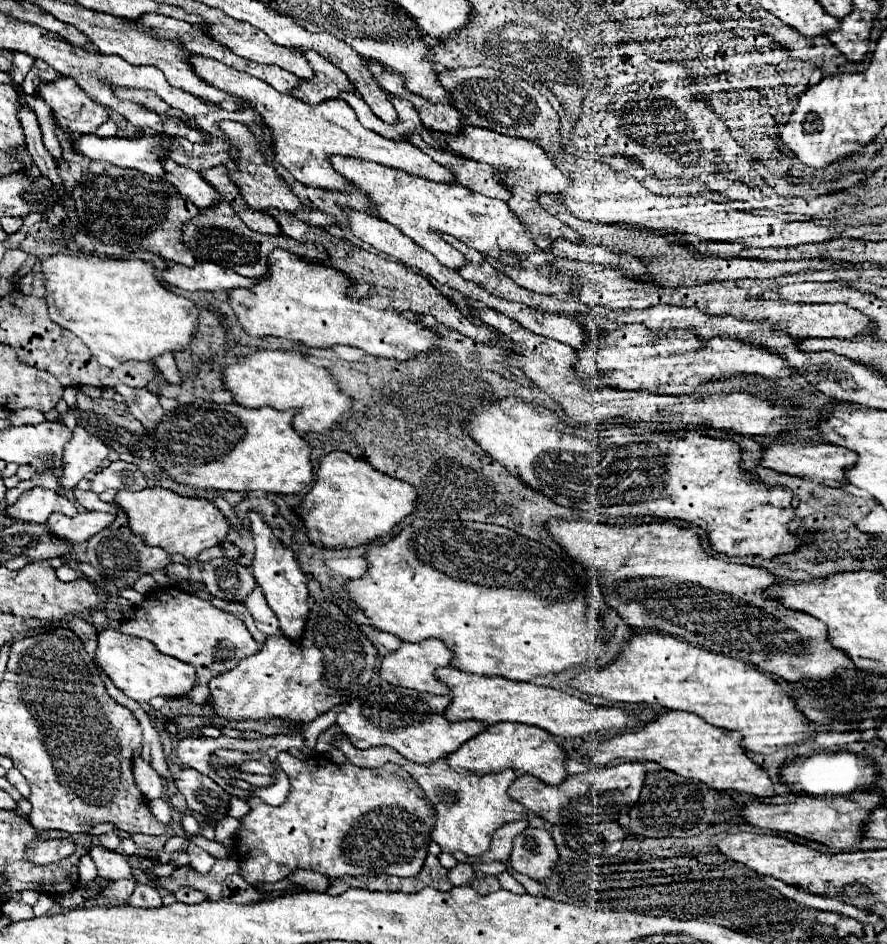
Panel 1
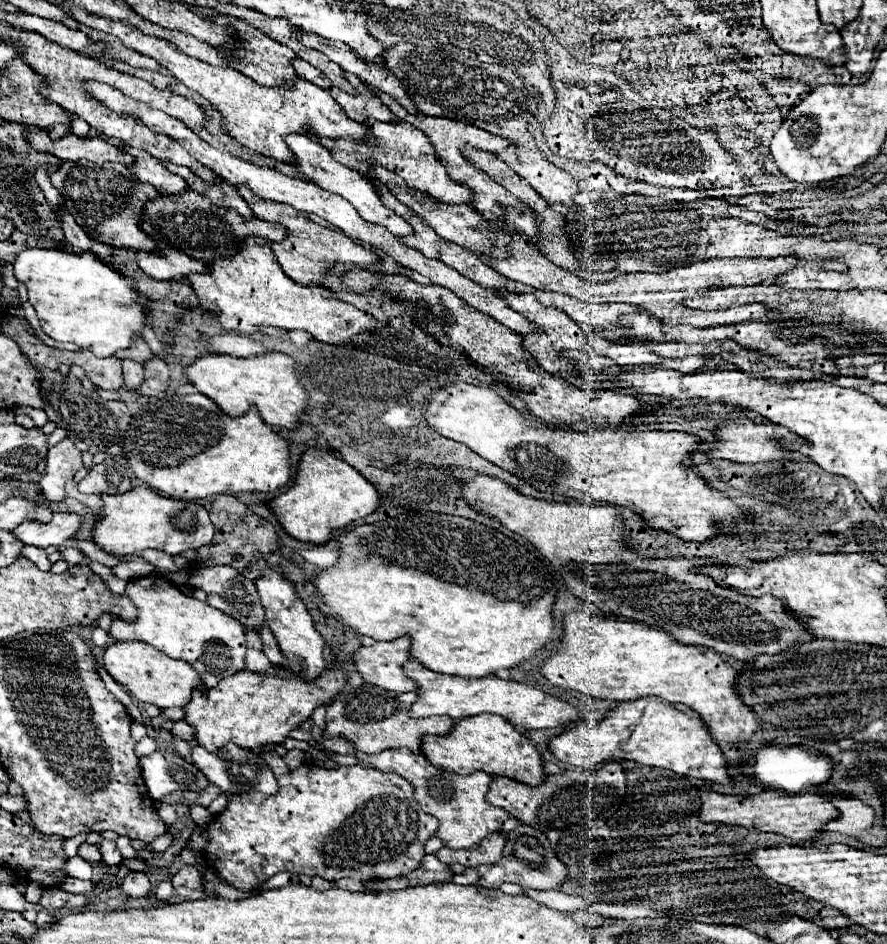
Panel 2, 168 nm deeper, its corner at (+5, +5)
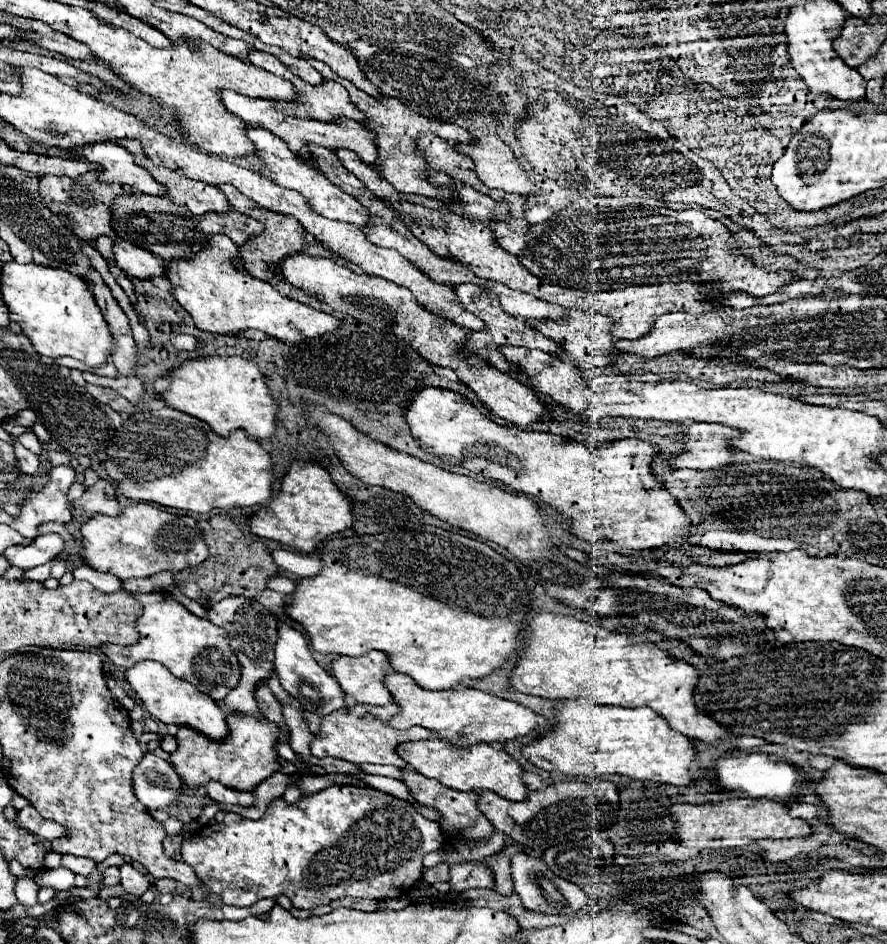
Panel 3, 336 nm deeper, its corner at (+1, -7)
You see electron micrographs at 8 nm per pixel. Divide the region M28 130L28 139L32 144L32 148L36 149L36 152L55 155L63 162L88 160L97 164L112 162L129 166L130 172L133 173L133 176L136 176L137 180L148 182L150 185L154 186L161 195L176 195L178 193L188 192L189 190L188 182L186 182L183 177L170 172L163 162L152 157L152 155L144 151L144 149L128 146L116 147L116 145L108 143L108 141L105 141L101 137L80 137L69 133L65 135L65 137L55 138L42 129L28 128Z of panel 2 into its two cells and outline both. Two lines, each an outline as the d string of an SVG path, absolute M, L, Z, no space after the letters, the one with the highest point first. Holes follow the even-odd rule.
M28 128L27 134L36 152L49 153L65 161L88 160L97 164L106 162L132 166L136 158L125 153L123 146L116 147L101 137L80 137L73 133L55 138L38 128Z
M123 146L123 149L125 153L136 158L136 162L133 162L133 165L129 166L129 168L137 180L148 182L161 195L176 195L178 193L188 192L189 185L183 177L170 172L163 162L152 157L144 149L128 146Z

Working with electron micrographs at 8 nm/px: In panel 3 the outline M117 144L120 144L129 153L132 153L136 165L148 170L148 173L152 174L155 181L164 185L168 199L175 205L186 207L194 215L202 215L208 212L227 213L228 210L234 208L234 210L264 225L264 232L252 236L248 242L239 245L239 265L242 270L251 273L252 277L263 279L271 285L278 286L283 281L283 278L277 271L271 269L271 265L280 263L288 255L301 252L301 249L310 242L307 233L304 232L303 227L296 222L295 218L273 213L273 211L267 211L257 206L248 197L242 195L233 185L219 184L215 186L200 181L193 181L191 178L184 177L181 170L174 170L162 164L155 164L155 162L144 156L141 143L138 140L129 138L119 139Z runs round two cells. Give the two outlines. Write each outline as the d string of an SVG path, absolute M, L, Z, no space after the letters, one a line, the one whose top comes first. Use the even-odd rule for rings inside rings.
M119 139L117 144L132 153L136 165L148 170L154 180L164 185L167 197L175 203L182 205L194 215L203 213L227 213L231 209L226 196L215 187L200 181L193 181L184 177L181 170L174 170L165 165L158 165L144 156L141 143L135 139Z
M219 184L215 187L224 193L231 208L264 225L264 232L252 236L248 242L239 245L239 265L241 269L246 270L247 273L251 273L252 277L263 279L264 281L268 281L271 285L278 286L283 281L283 278L277 271L271 269L271 265L280 263L280 261L288 257L288 255L301 252L301 249L310 242L307 233L305 233L303 227L296 222L295 218L273 213L273 211L267 211L257 206L257 204L254 204L248 197L242 195L233 185Z

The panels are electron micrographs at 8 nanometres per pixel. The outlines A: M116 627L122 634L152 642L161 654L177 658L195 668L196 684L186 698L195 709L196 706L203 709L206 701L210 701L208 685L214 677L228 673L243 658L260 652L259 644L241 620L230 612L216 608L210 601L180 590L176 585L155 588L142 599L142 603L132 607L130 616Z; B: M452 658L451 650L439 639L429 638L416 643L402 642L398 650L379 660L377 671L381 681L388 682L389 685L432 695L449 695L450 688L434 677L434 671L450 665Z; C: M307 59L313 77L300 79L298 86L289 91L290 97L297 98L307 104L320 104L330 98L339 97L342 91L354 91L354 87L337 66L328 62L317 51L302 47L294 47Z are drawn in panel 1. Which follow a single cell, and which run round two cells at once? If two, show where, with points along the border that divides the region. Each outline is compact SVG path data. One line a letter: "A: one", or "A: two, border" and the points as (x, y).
A: one
B: one
C: one

